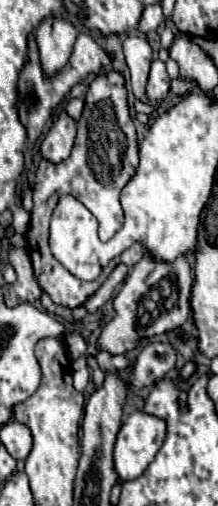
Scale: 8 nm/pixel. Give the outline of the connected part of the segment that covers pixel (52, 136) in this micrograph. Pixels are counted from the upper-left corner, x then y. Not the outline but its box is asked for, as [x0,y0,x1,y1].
[41,111,75,163]

